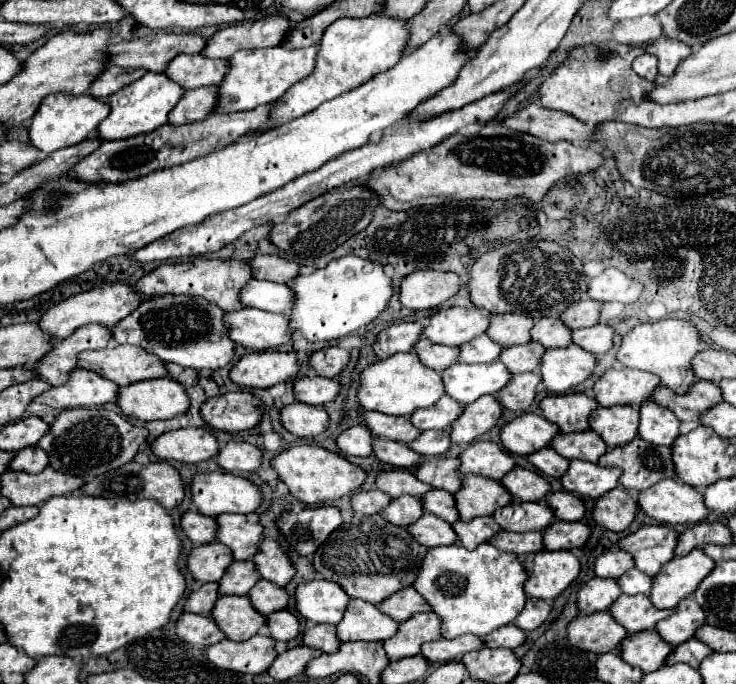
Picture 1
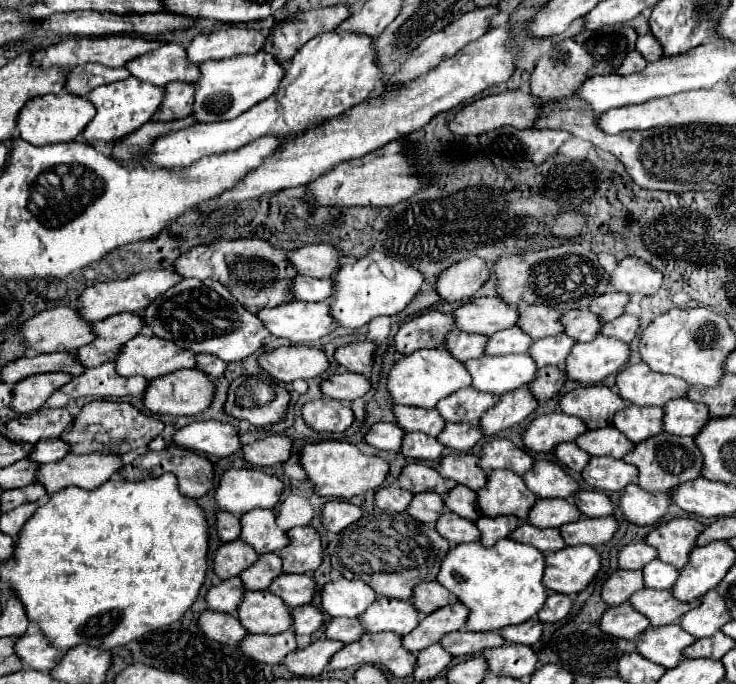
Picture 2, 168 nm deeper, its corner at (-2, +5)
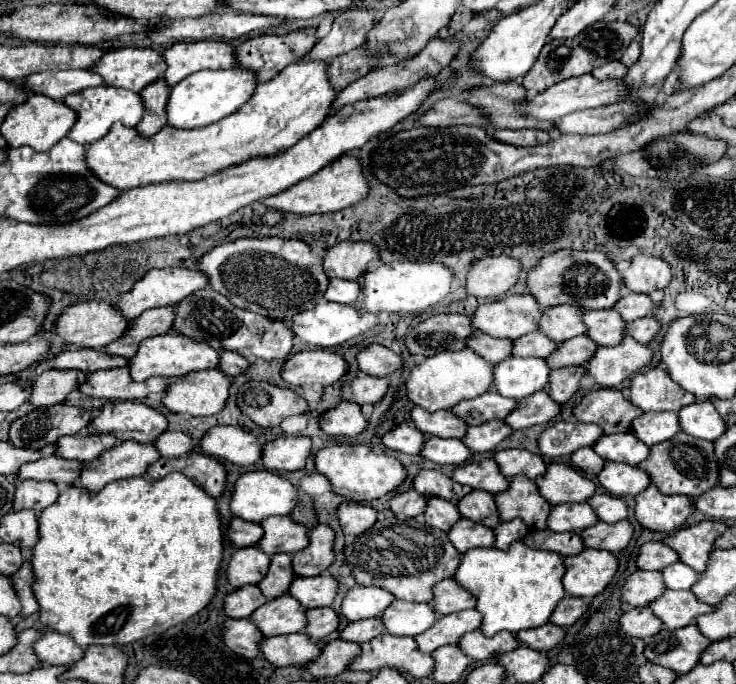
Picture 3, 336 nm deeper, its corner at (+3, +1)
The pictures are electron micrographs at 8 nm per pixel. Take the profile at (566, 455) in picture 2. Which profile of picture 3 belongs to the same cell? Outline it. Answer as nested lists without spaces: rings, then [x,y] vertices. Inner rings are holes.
[[[582,448],[582,450],[576,450],[572,456],[570,456],[570,462],[580,468],[584,474],[588,476],[596,476],[602,468],[604,468],[604,458],[600,458],[592,448]]]

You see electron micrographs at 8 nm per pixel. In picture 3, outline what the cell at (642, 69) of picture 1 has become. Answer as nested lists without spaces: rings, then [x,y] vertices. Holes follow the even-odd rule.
[[[608,62],[604,66],[598,66],[596,70],[592,70],[592,76],[598,78],[598,80],[620,80],[624,78],[624,74],[628,72],[628,68],[620,62]]]

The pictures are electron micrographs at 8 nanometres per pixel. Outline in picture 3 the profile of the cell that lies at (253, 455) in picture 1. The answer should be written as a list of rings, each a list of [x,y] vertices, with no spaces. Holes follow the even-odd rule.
[[[280,436],[274,442],[264,446],[262,464],[264,464],[264,468],[276,470],[276,472],[280,472],[280,470],[300,470],[300,468],[306,466],[306,458],[310,456],[310,450],[312,450],[312,440],[306,438],[306,436]],[[270,466],[290,466],[290,468],[270,468]]]

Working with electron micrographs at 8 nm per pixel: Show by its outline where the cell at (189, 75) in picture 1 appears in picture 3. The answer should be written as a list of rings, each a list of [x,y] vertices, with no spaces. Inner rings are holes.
[[[126,46],[104,52],[104,56],[92,64],[90,70],[96,70],[96,74],[104,78],[106,86],[140,92],[150,82],[164,78],[166,62],[152,48]]]

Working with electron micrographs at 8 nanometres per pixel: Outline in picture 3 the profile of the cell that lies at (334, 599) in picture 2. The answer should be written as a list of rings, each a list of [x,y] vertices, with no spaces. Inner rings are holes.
[[[358,586],[358,588],[352,588],[346,594],[346,598],[342,602],[342,614],[350,622],[366,620],[366,618],[376,618],[394,600],[396,600],[396,596],[394,594],[388,594],[388,590],[384,590],[384,588]]]

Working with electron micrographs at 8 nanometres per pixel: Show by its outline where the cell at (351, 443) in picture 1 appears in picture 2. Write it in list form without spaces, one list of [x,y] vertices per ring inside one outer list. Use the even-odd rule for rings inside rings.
[[[377,422],[369,428],[369,432],[365,434],[365,442],[369,446],[375,446],[379,450],[399,450],[401,440],[403,440],[403,430],[397,424],[385,424],[385,422]]]

